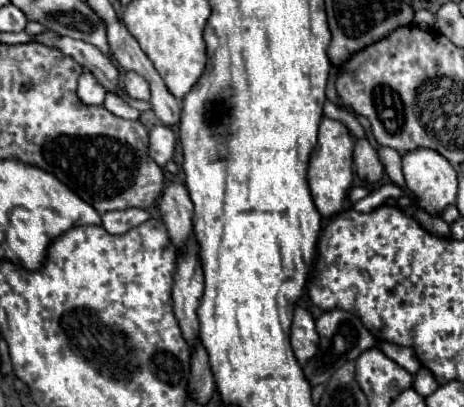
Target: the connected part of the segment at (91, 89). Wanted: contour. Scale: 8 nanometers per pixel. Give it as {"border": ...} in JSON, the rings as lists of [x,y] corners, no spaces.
{"border":[[[83,72],[79,78],[77,96],[83,104],[103,104],[105,100],[105,88],[93,78],[93,74]]]}

